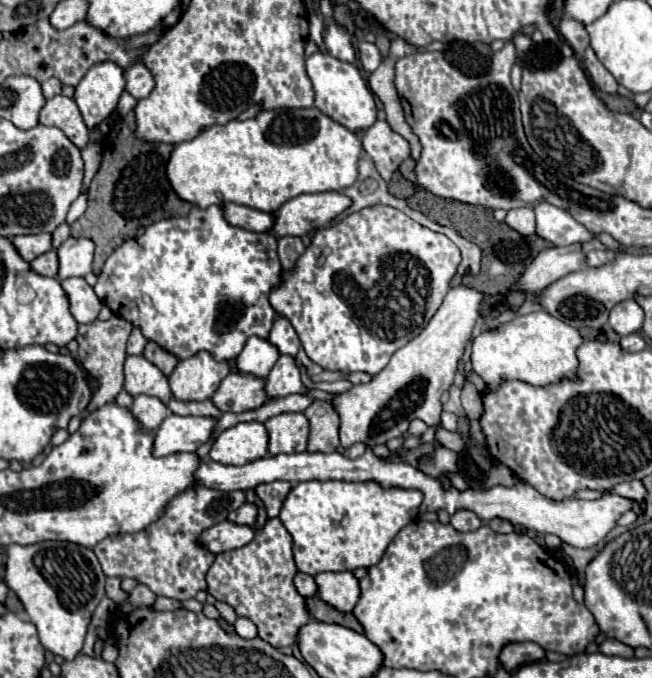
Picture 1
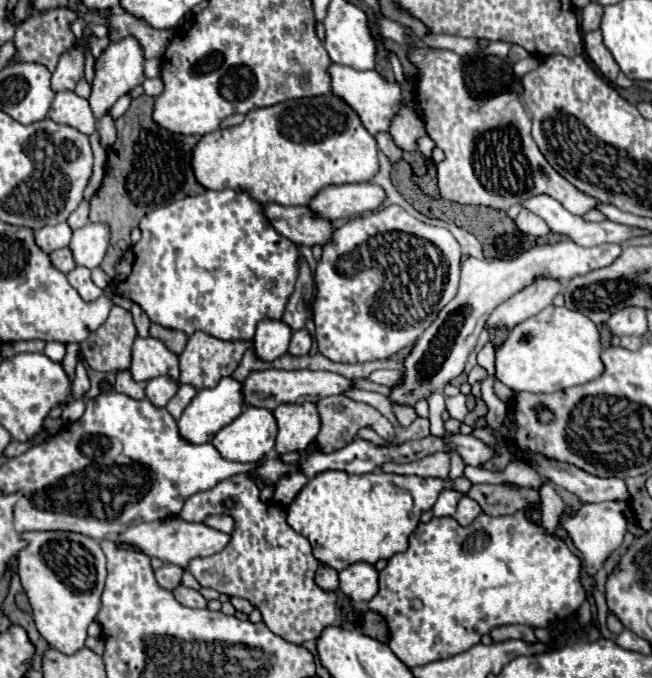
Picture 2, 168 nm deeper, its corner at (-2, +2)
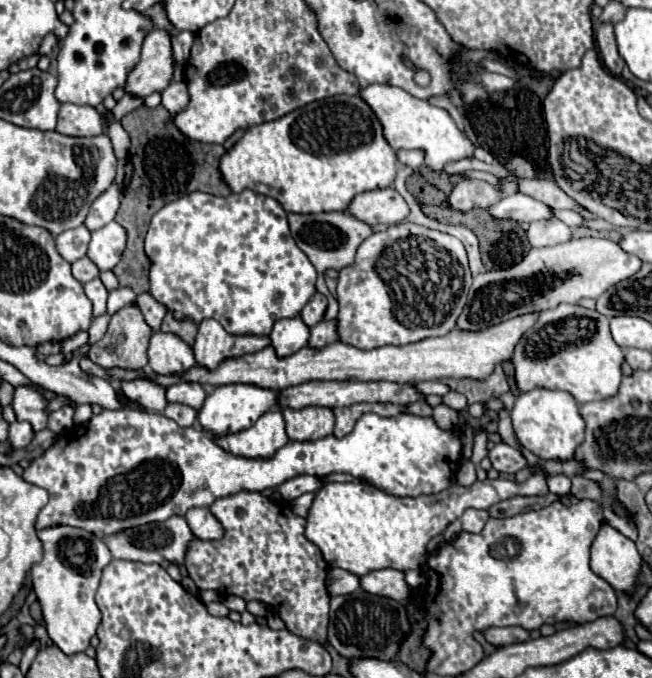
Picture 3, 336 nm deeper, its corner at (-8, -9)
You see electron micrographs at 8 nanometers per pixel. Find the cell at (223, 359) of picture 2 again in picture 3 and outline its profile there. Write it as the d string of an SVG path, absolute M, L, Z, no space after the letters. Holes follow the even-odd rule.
M204 319L198 327L196 341L192 345L196 363L208 369L218 367L228 357L240 357L260 351L270 345L270 337L264 335L230 335L216 319Z

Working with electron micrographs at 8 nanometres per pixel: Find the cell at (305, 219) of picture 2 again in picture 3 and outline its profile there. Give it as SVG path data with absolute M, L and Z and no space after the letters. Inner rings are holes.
M290 213L290 231L298 247L306 253L306 257L312 261L318 273L324 273L326 269L340 271L342 267L348 267L354 263L356 249L360 243L374 233L374 229L368 223L362 223L360 219L354 219L350 213L318 213L318 215L298 215Z

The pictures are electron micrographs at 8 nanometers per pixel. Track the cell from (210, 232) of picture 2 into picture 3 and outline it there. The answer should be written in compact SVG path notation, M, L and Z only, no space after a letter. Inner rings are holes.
M244 189L242 193L230 193L228 197L216 197L216 195L206 195L202 191L194 191L190 195L184 195L180 199L176 199L174 203L168 203L166 207L162 207L150 223L148 235L146 235L146 255L152 261L150 267L150 293L154 295L154 299L158 299L160 303L164 303L168 307L168 311L172 311L178 319L194 319L196 323L200 323L202 319L216 319L228 333L234 335L268 335L270 327L276 323L276 319L284 319L284 317L296 317L302 307L310 301L310 297L316 293L316 269L310 263L310 259L304 255L304 251L294 243L292 235L290 235L290 227L288 227L288 213L284 211L284 207L262 193L256 193L252 189Z

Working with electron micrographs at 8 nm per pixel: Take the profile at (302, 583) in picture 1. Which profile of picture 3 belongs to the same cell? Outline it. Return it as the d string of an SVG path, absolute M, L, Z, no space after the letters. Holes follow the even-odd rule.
M332 567L328 569L328 577L326 577L326 589L330 595L348 595L352 591L356 591L360 587L360 577L340 569L340 567Z

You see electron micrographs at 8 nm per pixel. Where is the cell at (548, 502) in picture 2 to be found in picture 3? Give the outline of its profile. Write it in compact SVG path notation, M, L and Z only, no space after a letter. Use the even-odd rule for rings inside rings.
M568 459L568 461L544 461L540 471L536 471L532 477L528 477L524 483L518 481L510 481L510 479L494 479L494 481L476 481L472 487L462 487L462 485L452 485L448 489L448 499L446 493L440 495L420 495L420 497L394 497L388 495L372 485L366 483L328 483L324 487L320 487L320 491L314 497L314 503L308 511L308 525L306 525L306 537L318 545L318 549L324 555L324 561L330 567L340 567L346 569L354 575L366 575L370 571L378 571L378 569L400 569L400 571L408 571L408 569L420 569L426 563L426 545L432 537L440 535L452 521L460 519L460 515L464 513L464 509L490 509L494 503L500 503L504 499L522 495L522 497L530 497L530 495L546 495L548 493L548 485L546 479L550 475L566 475L566 477L574 477L574 475L582 475L586 471L584 463L578 459Z

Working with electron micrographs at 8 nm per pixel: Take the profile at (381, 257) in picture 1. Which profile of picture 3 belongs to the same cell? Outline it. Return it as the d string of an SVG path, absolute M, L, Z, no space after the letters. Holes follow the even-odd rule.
M398 223L388 227L386 231L378 231L360 245L356 261L340 271L338 277L340 341L350 343L358 349L374 349L388 343L402 345L426 337L446 335L456 327L456 319L466 305L470 283L472 275L460 239L414 223Z

